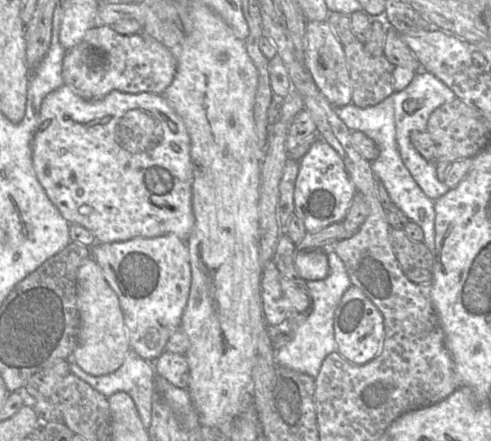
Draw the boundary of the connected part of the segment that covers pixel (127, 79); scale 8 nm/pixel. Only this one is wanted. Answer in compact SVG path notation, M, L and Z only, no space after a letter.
M100 23L89 29L82 41L67 51L63 61L62 75L64 83L77 95L86 100L97 100L114 90L126 93L162 94L174 79L176 65L176 58L172 52L146 33L120 34L111 25Z

